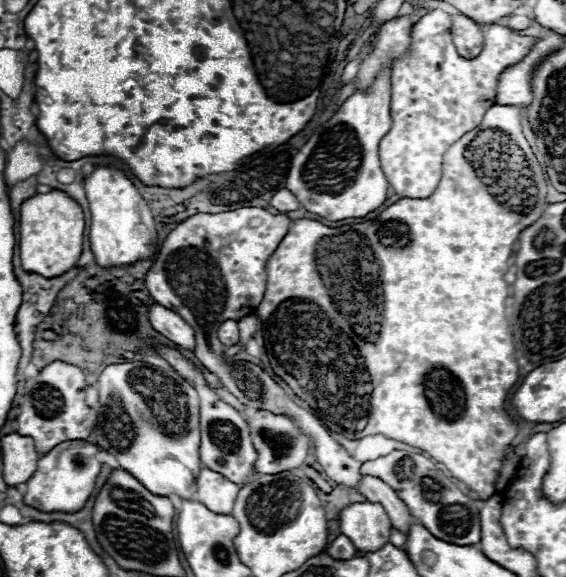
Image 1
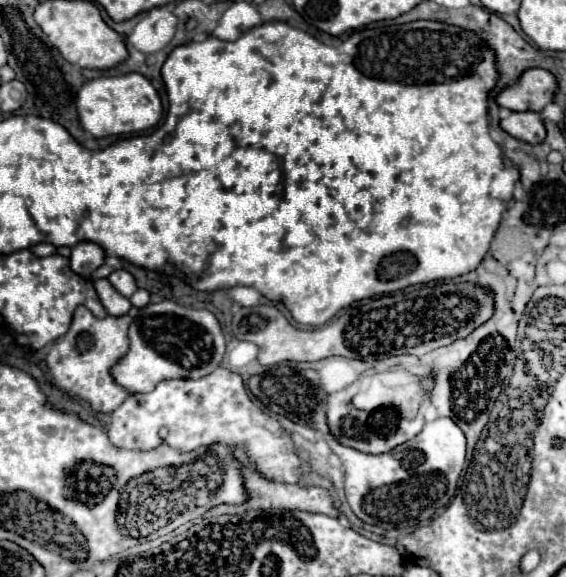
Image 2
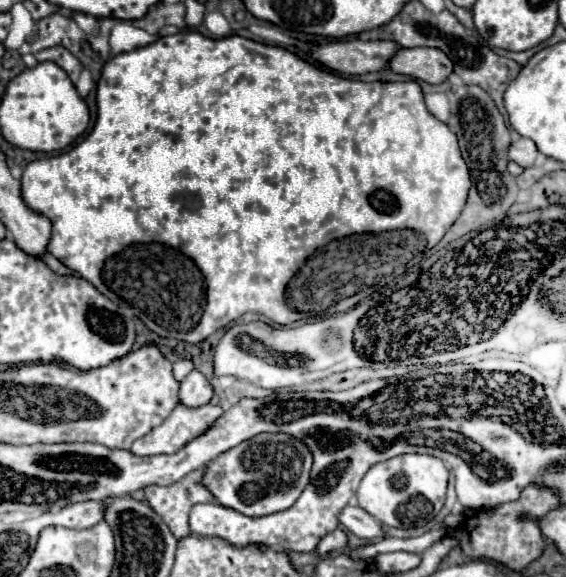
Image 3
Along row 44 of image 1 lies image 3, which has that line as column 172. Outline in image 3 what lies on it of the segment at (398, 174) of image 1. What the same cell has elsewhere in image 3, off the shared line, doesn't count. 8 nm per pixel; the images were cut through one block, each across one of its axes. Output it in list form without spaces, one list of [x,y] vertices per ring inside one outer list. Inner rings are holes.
[[[178,404],[166,422],[154,428],[144,438],[136,440],[130,452],[144,457],[157,454],[174,454],[182,450],[190,440],[204,434],[220,416],[224,408],[220,404],[204,404],[198,408],[188,408]],[[196,468],[186,478],[170,486],[146,486],[144,494],[148,504],[170,526],[176,538],[184,538],[190,532],[188,514],[194,504],[214,502],[210,490],[202,484],[206,468]]]

